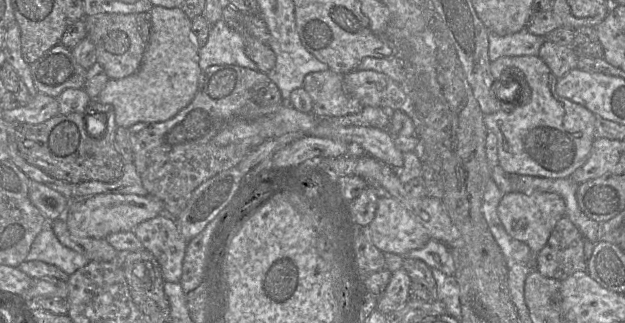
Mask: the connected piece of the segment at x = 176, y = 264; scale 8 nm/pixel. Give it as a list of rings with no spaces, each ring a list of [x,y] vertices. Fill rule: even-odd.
[[[162,213],[155,218],[139,224],[133,232],[140,240],[143,248],[151,252],[158,261],[164,281],[178,283],[182,276],[182,264],[188,242],[179,232],[175,218]]]

